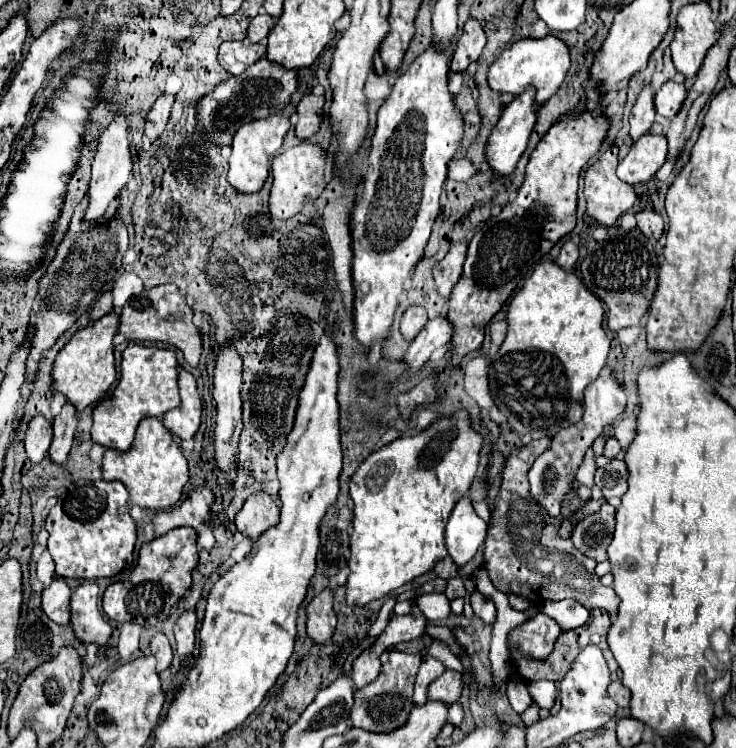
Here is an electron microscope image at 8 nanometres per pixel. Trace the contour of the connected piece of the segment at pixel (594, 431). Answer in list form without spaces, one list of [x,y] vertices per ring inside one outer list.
[[[604,368],[600,372],[600,378],[596,378],[592,384],[588,384],[588,388],[584,390],[584,416],[582,416],[582,420],[576,422],[576,426],[562,430],[562,434],[558,434],[552,440],[550,448],[534,462],[534,466],[528,474],[530,490],[540,500],[540,504],[548,510],[550,516],[560,514],[560,502],[562,502],[564,494],[572,488],[576,470],[578,470],[586,450],[604,432],[606,426],[610,426],[618,420],[618,416],[624,412],[624,406],[626,406],[626,394],[622,390],[622,384],[618,382],[614,370]]]

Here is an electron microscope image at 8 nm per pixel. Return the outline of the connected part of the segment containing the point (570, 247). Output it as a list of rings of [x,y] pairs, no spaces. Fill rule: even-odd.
[[[572,240],[564,242],[564,246],[562,246],[562,250],[560,250],[558,258],[556,258],[556,264],[560,268],[564,268],[564,270],[570,270],[576,264],[576,260],[578,260],[578,246]]]

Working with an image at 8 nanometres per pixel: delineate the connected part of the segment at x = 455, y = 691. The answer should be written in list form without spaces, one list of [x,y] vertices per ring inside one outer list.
[[[446,670],[440,678],[436,678],[430,684],[428,698],[444,702],[444,704],[454,704],[454,702],[458,702],[460,694],[462,694],[462,688],[464,688],[462,674],[454,672],[454,670]]]

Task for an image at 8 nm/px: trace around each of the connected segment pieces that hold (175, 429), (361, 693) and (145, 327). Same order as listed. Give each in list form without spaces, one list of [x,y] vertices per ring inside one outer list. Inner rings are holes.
[[[180,370],[178,374],[178,386],[180,386],[180,406],[174,410],[168,410],[164,414],[164,426],[180,440],[190,440],[198,426],[200,426],[200,418],[202,418],[202,400],[198,396],[196,390],[196,378],[186,372]]]
[[[392,652],[390,660],[382,664],[378,678],[354,692],[354,706],[350,712],[352,726],[364,730],[376,730],[376,732],[396,730],[396,726],[402,726],[412,710],[412,690],[414,690],[414,678],[420,668],[420,662],[422,662],[420,654]]]
[[[160,284],[156,288],[150,288],[148,292],[142,292],[138,298],[126,302],[126,306],[120,312],[118,332],[132,342],[164,342],[176,346],[184,352],[186,362],[196,368],[202,354],[202,338],[192,322],[192,316],[194,312],[186,304],[186,298],[180,294],[180,290],[174,284]],[[158,306],[160,306],[160,316],[158,316]]]

